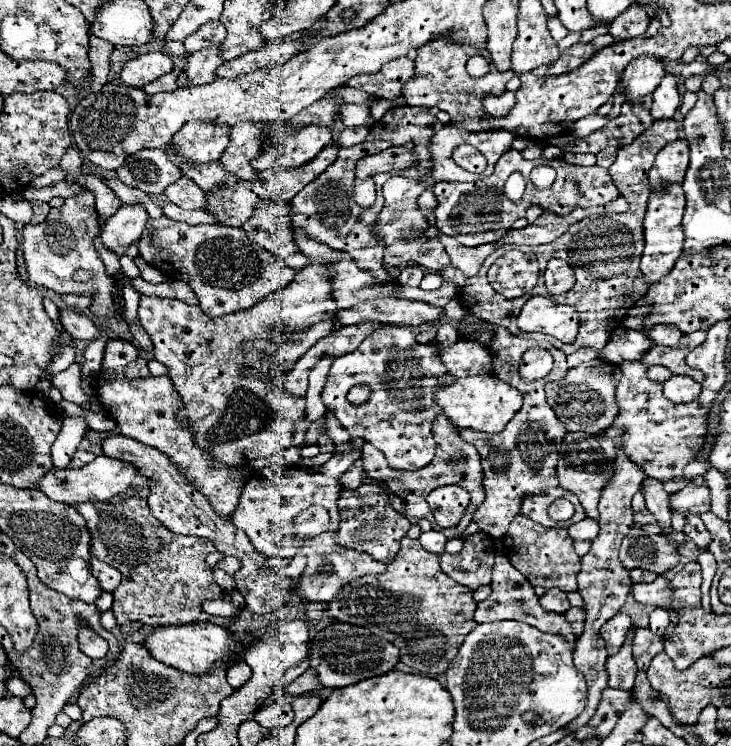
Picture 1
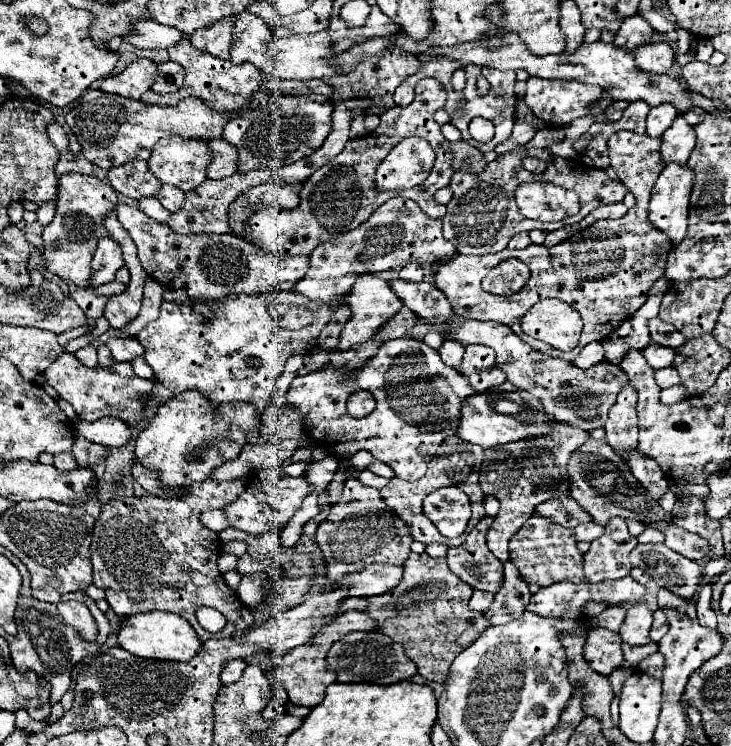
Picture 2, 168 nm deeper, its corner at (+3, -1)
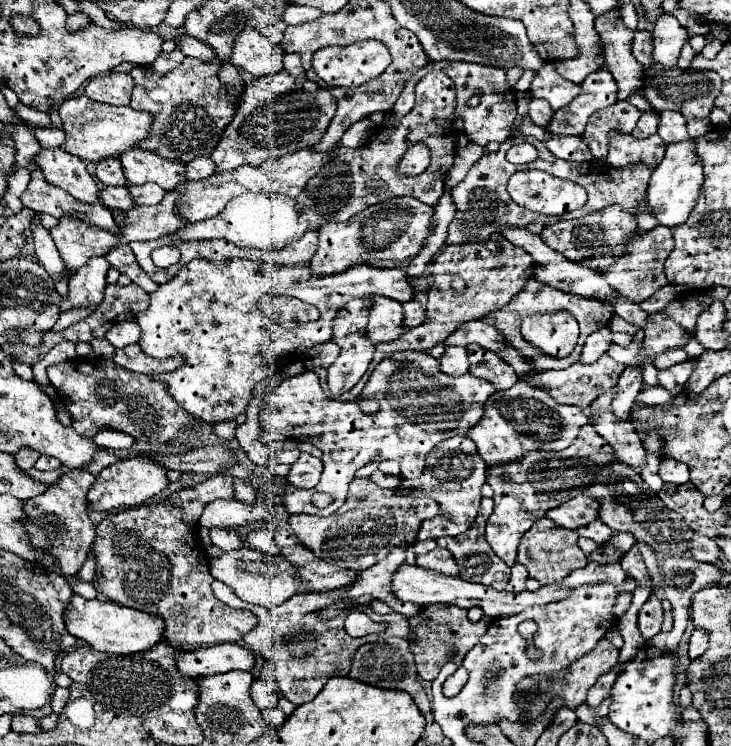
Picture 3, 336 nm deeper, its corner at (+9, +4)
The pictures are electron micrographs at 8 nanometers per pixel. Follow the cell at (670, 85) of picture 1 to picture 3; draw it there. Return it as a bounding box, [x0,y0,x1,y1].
[632,110,660,138]

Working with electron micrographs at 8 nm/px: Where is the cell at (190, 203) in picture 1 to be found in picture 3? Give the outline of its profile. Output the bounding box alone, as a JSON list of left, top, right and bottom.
[128,184,166,204]

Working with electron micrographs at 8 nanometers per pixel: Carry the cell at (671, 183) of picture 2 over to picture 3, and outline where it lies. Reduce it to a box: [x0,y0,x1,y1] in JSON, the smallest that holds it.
[646,140,704,226]

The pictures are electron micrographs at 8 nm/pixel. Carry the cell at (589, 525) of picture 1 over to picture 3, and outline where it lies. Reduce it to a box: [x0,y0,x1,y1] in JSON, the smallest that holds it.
[578,518,614,544]

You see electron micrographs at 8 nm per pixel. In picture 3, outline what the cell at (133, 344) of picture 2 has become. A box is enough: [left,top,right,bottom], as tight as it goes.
[106,320,140,348]

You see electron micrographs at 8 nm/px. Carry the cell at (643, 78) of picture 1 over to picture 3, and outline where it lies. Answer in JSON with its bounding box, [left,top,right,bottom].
[652,14,688,68]

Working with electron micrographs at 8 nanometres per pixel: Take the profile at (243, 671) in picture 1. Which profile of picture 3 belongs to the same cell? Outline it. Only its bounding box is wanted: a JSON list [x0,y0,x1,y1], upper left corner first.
[176,644,254,678]

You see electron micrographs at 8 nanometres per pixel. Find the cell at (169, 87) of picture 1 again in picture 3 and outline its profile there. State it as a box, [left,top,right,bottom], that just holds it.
[152,50,186,74]

